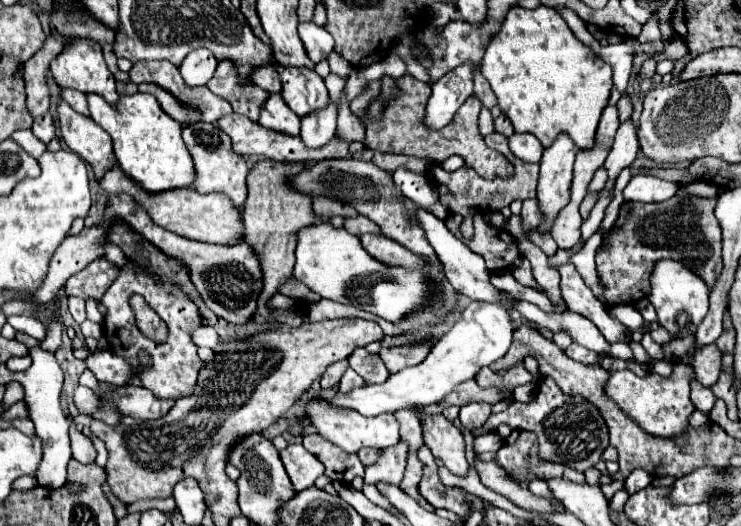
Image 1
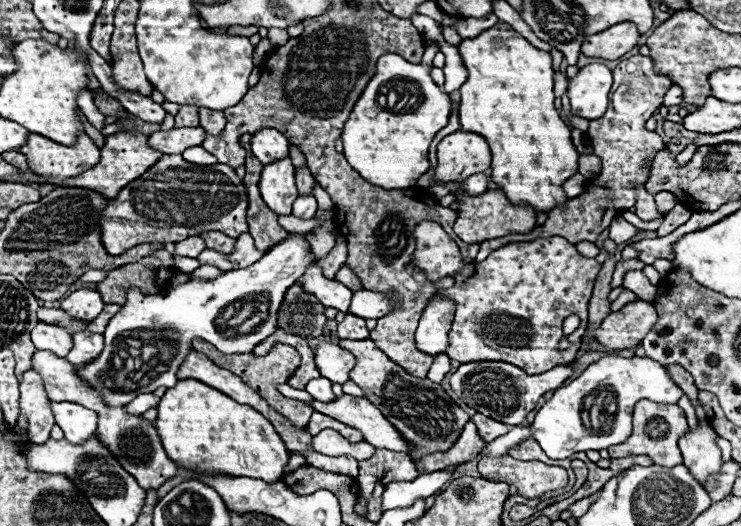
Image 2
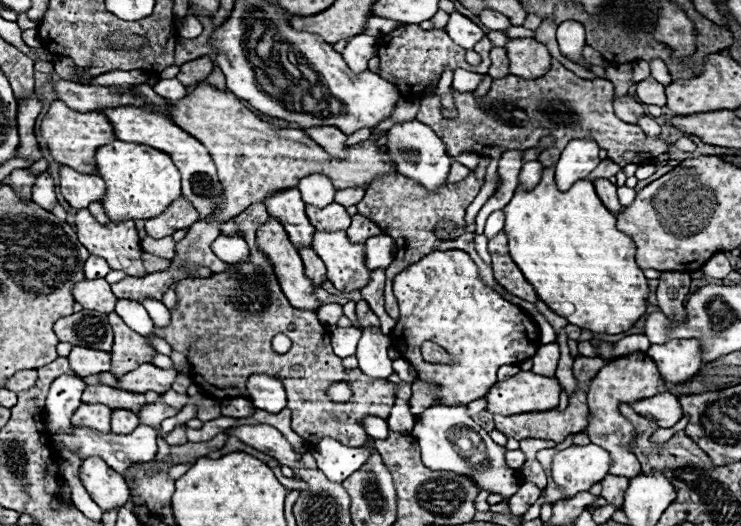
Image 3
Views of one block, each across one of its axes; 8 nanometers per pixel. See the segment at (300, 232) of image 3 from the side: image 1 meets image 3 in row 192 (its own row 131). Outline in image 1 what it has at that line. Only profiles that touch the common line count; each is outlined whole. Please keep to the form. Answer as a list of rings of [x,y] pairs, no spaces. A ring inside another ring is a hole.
[[[270,94],[266,106],[260,114],[260,124],[268,130],[282,132],[286,136],[298,136],[300,134],[300,118],[286,108],[286,102],[280,94]]]

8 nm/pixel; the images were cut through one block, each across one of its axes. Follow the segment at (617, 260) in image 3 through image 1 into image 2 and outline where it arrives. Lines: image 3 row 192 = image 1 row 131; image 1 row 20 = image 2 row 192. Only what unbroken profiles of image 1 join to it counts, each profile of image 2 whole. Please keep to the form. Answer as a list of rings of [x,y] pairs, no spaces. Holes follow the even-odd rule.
[[[506,22],[484,30],[478,38],[462,40],[458,50],[468,68],[468,80],[460,86],[460,124],[464,132],[486,138],[492,150],[492,182],[498,184],[512,204],[526,204],[536,212],[550,212],[562,206],[568,200],[562,184],[578,172],[580,154],[570,140],[570,128],[554,108],[554,70],[550,54],[534,48]]]

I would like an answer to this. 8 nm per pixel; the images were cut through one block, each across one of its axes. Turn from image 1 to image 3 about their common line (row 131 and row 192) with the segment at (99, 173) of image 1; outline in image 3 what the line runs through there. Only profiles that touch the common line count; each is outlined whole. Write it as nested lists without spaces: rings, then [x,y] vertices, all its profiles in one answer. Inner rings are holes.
[[[60,166],[60,192],[72,208],[82,210],[88,208],[90,202],[100,202],[106,186],[100,176],[80,174],[68,166]]]

